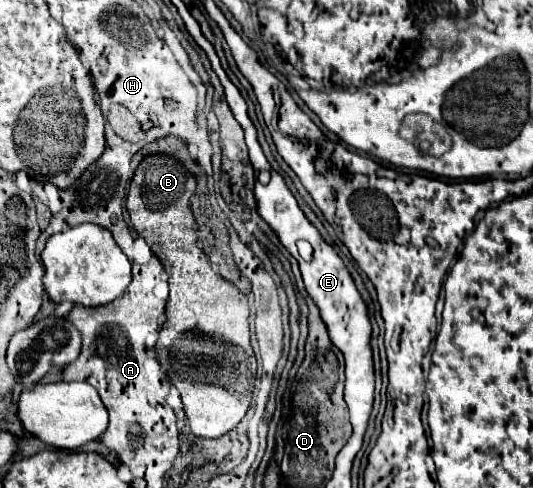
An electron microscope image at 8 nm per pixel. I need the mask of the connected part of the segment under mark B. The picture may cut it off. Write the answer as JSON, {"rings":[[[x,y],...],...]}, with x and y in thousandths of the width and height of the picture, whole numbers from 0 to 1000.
{"rings":[[[281,316],[255,344],[255,357],[251,357],[248,373],[244,373],[244,393],[240,393],[240,406],[236,406],[236,426],[240,426],[244,455],[248,455],[251,471],[278,496],[278,504],[285,508],[285,516],[293,520],[293,529],[304,537],[304,545],[315,557],[315,582],[319,582],[319,615],[311,623],[315,656],[308,660],[308,668],[300,676],[300,693],[293,701],[293,734],[296,734],[300,750],[311,758],[319,783],[334,795],[334,803],[341,811],[345,844],[353,852],[353,869],[356,869],[360,889],[375,893],[375,898],[417,898],[420,889],[428,889],[458,857],[458,848],[462,848],[462,840],[469,832],[469,816],[473,816],[473,799],[477,799],[477,775],[480,775],[480,734],[477,734],[477,721],[473,721],[473,709],[469,709],[469,680],[465,680],[465,643],[469,643],[465,611],[439,582],[432,582],[417,566],[402,561],[386,520],[368,504],[368,480],[364,480],[364,467],[360,467],[364,463],[364,443],[356,434],[356,402],[364,398],[364,385],[368,385],[368,365],[326,320],[319,320],[319,316]]]}

